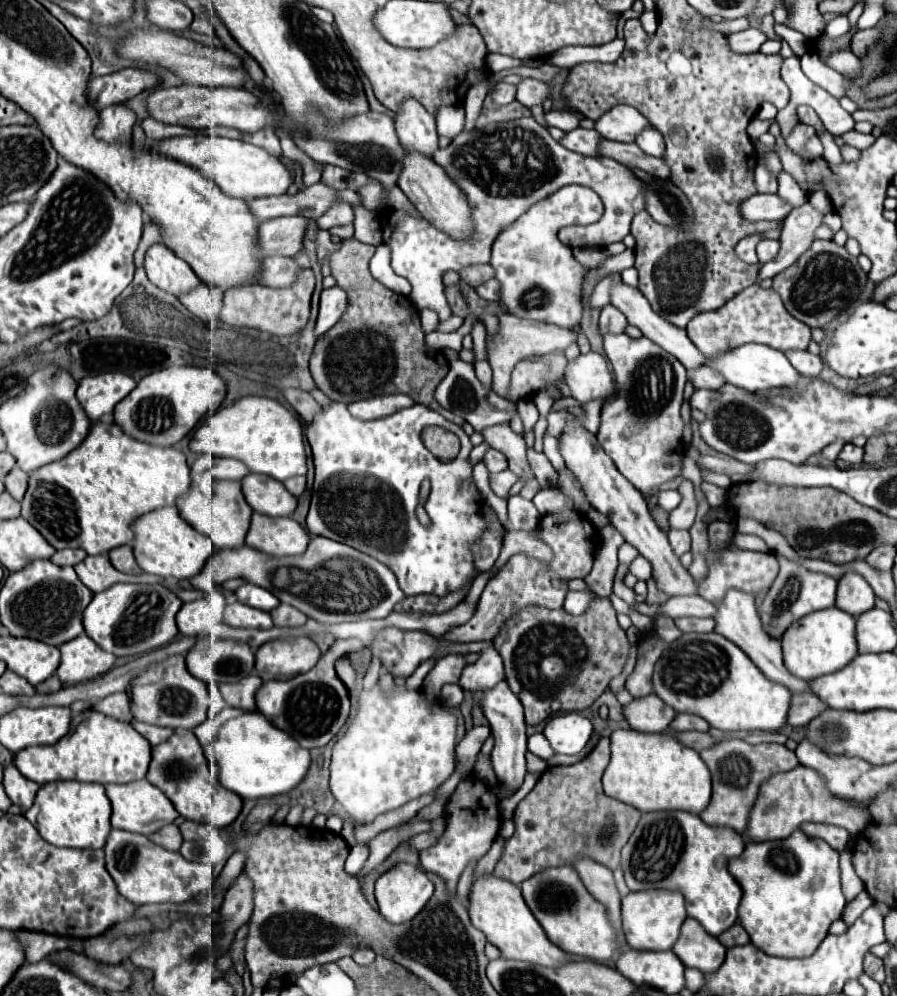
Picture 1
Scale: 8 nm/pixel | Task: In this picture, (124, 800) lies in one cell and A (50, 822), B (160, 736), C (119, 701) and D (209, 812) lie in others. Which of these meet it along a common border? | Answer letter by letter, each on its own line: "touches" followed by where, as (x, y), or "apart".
A: touches (110, 806)
B: apart
C: apart
D: touches (163, 793)

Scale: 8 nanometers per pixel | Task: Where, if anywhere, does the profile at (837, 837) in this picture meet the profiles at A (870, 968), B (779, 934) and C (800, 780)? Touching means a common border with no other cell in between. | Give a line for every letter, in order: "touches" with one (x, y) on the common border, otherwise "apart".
A: apart
B: touches (820, 838)
C: touches (827, 823)

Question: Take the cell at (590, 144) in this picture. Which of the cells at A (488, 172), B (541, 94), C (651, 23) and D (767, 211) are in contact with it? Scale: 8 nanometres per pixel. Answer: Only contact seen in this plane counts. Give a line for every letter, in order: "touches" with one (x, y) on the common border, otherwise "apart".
A: touches (576, 151)
B: apart
C: apart
D: apart

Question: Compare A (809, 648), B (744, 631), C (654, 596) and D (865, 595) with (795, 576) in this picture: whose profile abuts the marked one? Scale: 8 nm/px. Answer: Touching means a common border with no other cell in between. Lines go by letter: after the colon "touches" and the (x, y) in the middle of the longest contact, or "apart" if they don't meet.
A: touches (803, 616)
B: touches (763, 626)
C: apart
D: touches (835, 593)

